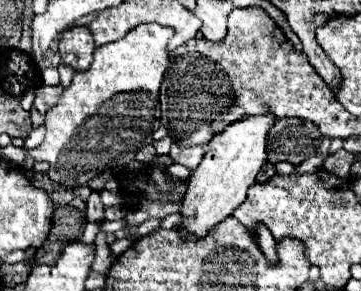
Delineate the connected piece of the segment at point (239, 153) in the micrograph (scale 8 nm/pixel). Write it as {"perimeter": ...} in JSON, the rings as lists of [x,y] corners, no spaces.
{"perimeter":[[[273,112],[245,116],[235,124],[229,124],[225,132],[213,136],[213,140],[207,144],[209,150],[193,172],[193,178],[187,182],[187,192],[183,196],[181,208],[185,220],[179,228],[195,232],[197,236],[205,236],[209,228],[231,216],[231,212],[245,200],[247,190],[255,184],[259,170],[267,164],[267,138],[275,120],[277,116]]]}

